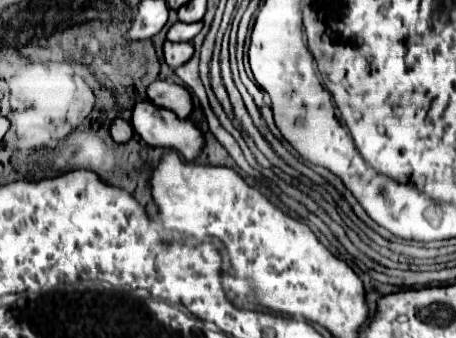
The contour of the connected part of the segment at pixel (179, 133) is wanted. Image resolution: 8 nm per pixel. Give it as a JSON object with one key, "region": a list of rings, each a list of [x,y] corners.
{"region":[[[138,100],[132,110],[132,128],[150,146],[182,152],[186,160],[194,160],[204,146],[202,132],[190,118],[182,120],[166,108],[158,108],[148,100]]]}

